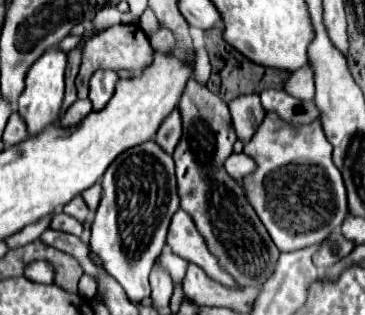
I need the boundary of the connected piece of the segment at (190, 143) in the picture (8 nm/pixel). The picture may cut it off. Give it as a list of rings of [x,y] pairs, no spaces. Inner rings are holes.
[[[190,79],[186,83],[178,109],[182,115],[184,133],[172,157],[176,163],[180,207],[190,213],[210,253],[218,257],[220,265],[224,265],[224,269],[232,273],[232,277],[236,277],[236,283],[244,287],[260,287],[272,275],[280,251],[250,203],[246,201],[242,185],[224,171],[224,159],[230,157],[236,135],[240,141],[248,143],[266,115],[264,107],[260,105],[260,97],[252,93],[236,97],[226,105],[216,93]],[[232,123],[236,131],[232,129]]]

